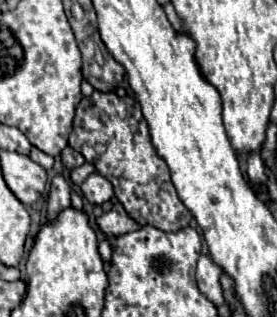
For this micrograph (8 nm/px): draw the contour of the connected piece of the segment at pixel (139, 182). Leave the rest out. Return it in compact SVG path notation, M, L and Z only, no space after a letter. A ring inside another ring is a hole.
M93 91L91 97L83 97L75 113L69 145L73 149L79 149L85 161L93 163L97 173L111 181L115 197L137 223L151 223L163 231L179 231L191 223L193 217L177 197L167 163L157 157L151 145L149 127L141 117L141 105L137 103L137 99L117 97L115 93L101 91ZM97 143L105 145L103 153L95 151Z

